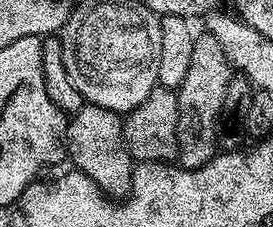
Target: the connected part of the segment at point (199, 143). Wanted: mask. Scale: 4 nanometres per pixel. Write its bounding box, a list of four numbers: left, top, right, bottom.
[175,33,235,167]

